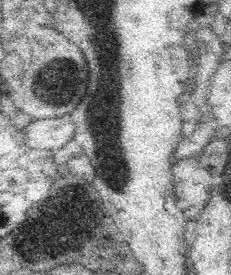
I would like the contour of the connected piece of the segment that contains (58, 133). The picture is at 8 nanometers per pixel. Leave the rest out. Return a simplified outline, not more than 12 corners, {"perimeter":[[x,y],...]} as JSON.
{"perimeter":[[69,115],[26,127],[31,149],[56,152],[75,137]]}

